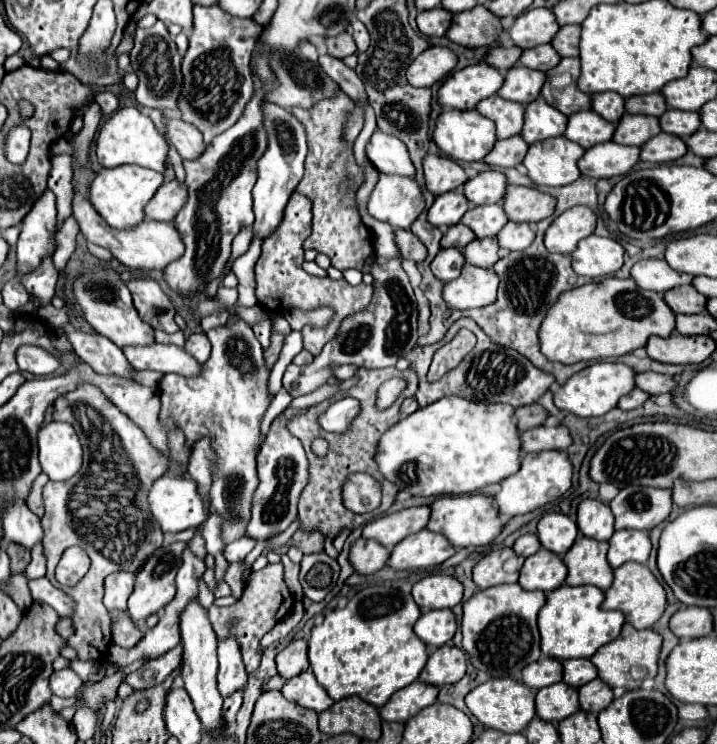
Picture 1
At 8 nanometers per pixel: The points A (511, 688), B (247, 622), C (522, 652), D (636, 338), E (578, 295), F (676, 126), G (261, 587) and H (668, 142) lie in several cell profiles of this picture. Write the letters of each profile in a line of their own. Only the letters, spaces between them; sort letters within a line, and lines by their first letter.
A
B G
C
D E
F
H

